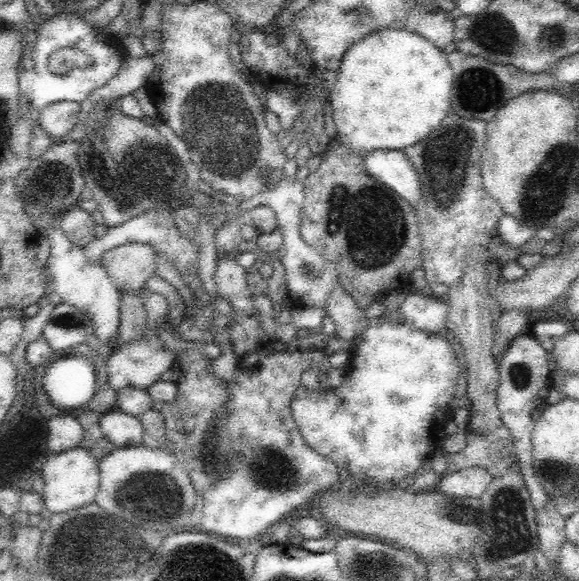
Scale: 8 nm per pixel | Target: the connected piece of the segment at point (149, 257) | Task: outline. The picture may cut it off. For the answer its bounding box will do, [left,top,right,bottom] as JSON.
[100,243,156,295]

